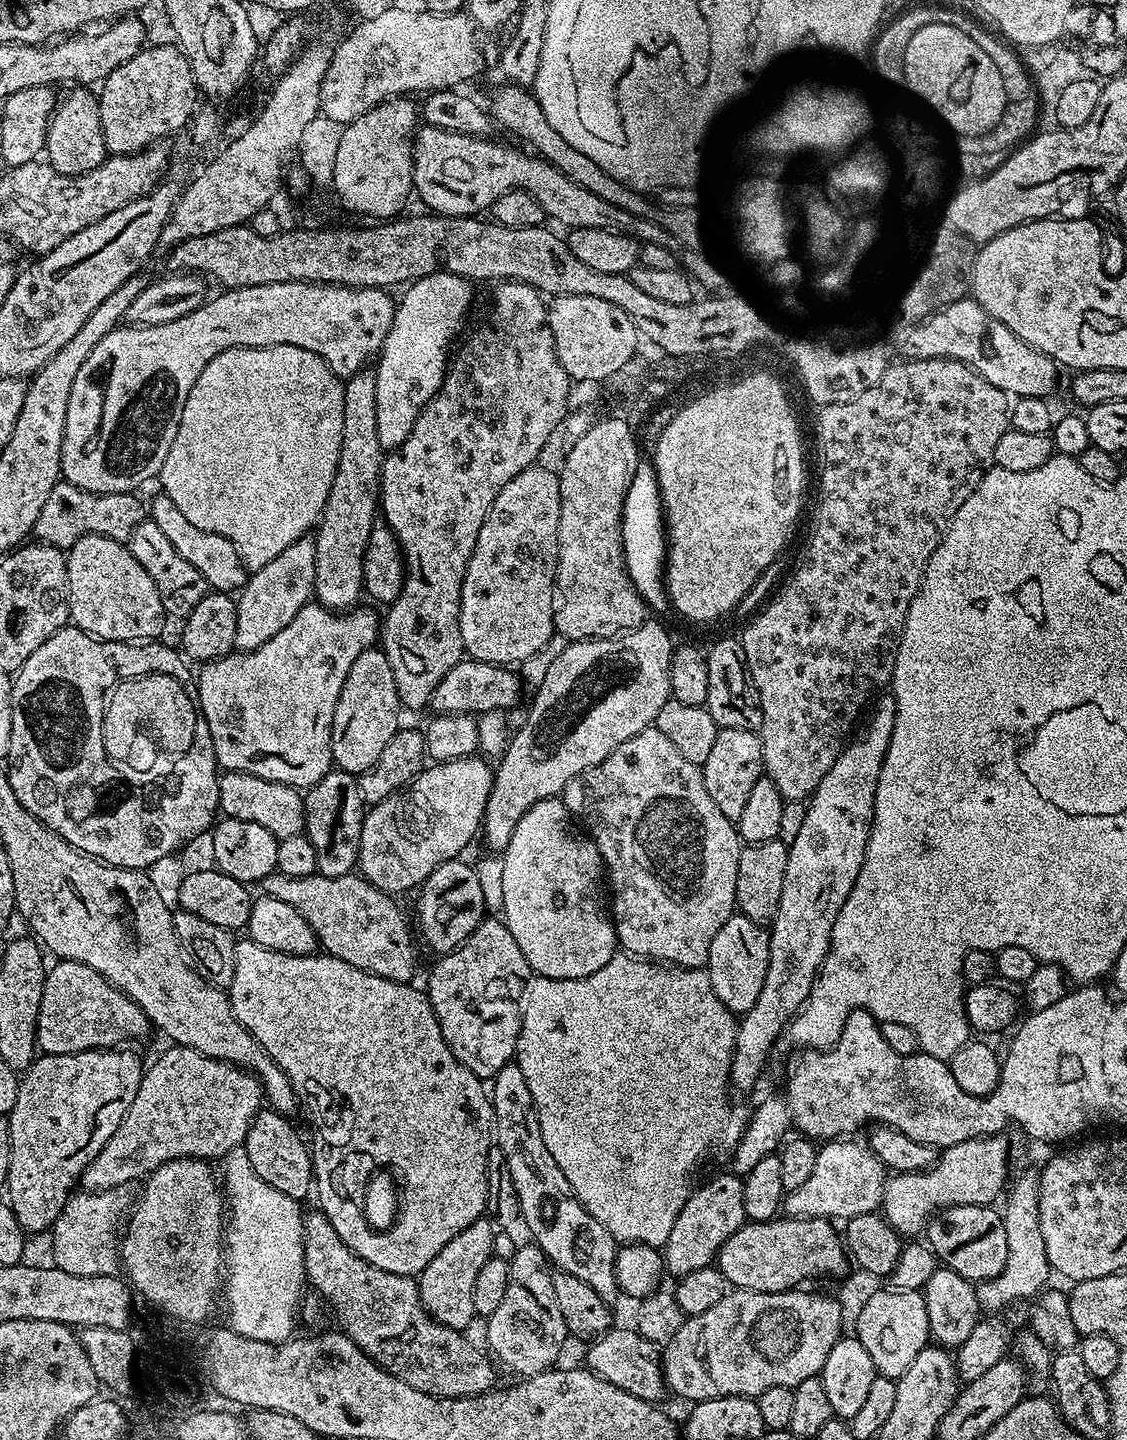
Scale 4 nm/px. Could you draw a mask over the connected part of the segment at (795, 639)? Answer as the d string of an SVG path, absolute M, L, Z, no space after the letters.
M908 358L905 364L893 363L882 374L882 378L878 378L878 382L870 386L870 390L858 394L858 398L848 403L825 404L817 412L820 412L816 416L816 448L820 451L820 493L816 496L816 513L812 516L812 525L808 528L804 549L801 550L796 565L790 568L786 579L775 589L771 599L748 620L753 619L745 626L744 633L739 633L738 636L746 654L748 673L760 695L762 726L758 735L764 755L764 775L770 778L770 782L774 782L774 786L778 786L778 794L782 794L785 800L807 801L811 797L818 782L826 778L826 770L830 770L830 766L838 762L838 754L842 754L870 701L877 693L891 685L898 646L906 626L906 614L910 610L910 602L919 593L924 568L930 562L930 554L938 550L942 538L948 533L954 514L958 514L958 506L962 506L962 502L970 498L978 482L982 482L985 472L993 467L994 450L998 450L998 440L1010 427L1008 393L998 390L998 386L990 386L990 382L986 382L982 374L975 372L971 364L946 358Z

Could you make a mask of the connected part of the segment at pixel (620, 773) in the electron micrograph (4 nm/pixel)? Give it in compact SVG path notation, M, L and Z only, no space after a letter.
M654 726L642 730L638 734L634 734L634 738L626 738L626 742L622 742L622 746L618 746L614 751L607 756L604 761L598 766L587 768L582 774L578 774L571 782L565 786L562 799L568 811L572 813L573 817L586 829L592 841L598 846L598 850L604 859L604 866L606 869L606 880L610 885L610 915L616 926L616 938L619 947L623 949L627 955L638 956L653 962L667 962L669 965L678 968L704 968L708 962L708 955L710 954L710 942L714 942L714 934L718 934L718 930L722 930L722 926L726 926L726 922L737 911L736 906L736 887L738 886L738 858L740 857L740 850L742 841L740 833L736 831L736 826L733 821L726 818L726 814L722 814L722 810L718 810L718 806L714 806L714 801L710 798L710 793L706 791L706 782L704 781L704 774L701 765L694 762L686 762L686 758L682 758L680 751L667 740L666 734L662 734L662 730L658 730Z

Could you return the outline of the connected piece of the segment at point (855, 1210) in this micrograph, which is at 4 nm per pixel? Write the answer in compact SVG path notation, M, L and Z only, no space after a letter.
M837 1138L821 1143L814 1170L798 1190L787 1193L782 1205L788 1216L810 1216L833 1222L847 1222L858 1214L877 1211L884 1202L886 1169L867 1143L855 1144L852 1138Z

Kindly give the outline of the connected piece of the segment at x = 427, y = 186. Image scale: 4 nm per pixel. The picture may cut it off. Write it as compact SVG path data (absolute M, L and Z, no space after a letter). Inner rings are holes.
M424 126L412 140L412 187L425 209L441 216L476 216L491 209L492 203L512 188L529 192L542 206L545 217L565 224L565 229L598 228L624 232L645 244L663 244L666 233L655 219L635 216L603 198L582 190L578 182L570 182L562 170L548 160L542 160L527 151L519 152L508 144L499 144L496 138L467 136L447 132L442 128ZM525 152L525 153L524 153ZM528 155L528 156L527 156Z

